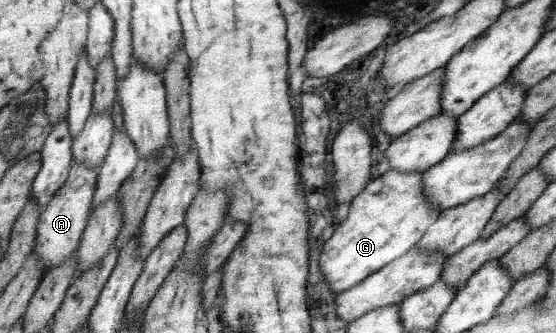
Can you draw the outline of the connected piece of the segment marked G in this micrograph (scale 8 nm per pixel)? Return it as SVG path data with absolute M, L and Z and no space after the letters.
M392 169L374 178L348 203L346 215L320 252L320 270L330 289L342 293L354 288L369 275L412 251L440 215L441 211L425 197L422 171L398 173Z

